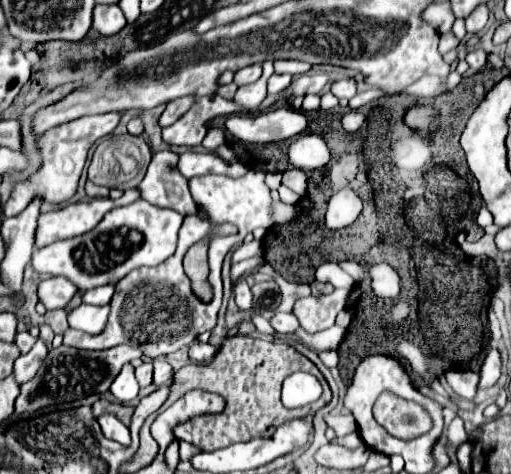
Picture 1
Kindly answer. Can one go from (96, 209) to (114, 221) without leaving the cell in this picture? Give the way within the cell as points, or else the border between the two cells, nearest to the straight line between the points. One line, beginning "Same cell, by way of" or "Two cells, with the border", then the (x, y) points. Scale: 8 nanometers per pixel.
Two cells, with the border (36, 247), (42, 248), (61, 240), (87, 235), (87, 232), (94, 230), (95, 226), (103, 220), (109, 210), (132, 204), (140, 199)

